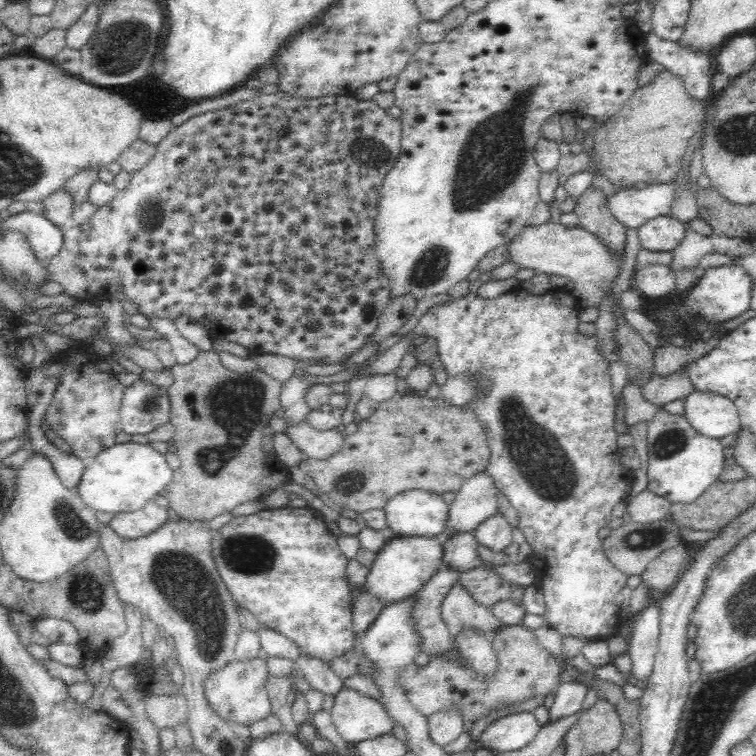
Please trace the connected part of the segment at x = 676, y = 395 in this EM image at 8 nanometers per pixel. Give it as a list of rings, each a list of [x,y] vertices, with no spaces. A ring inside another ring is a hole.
[[[682,368],[668,376],[652,376],[642,386],[642,396],[655,405],[665,405],[672,400],[684,399],[695,390],[690,382],[689,373]]]

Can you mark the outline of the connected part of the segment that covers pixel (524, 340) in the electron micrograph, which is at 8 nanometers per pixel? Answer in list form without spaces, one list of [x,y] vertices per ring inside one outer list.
[[[573,291],[546,292],[545,294],[534,295],[527,292],[510,292],[502,294],[498,298],[482,299],[480,296],[466,294],[459,300],[447,301],[444,304],[438,303],[427,310],[420,318],[411,332],[411,339],[418,336],[434,338],[437,342],[438,354],[447,376],[458,376],[464,372],[471,372],[481,376],[481,380],[489,380],[491,385],[489,391],[481,397],[470,399],[465,405],[473,412],[476,420],[486,431],[488,446],[490,447],[490,460],[488,461],[487,472],[494,479],[494,484],[502,493],[512,508],[518,513],[520,519],[519,529],[525,538],[525,542],[532,547],[532,556],[526,561],[536,566],[536,574],[540,580],[540,588],[545,596],[545,613],[543,617],[547,625],[558,631],[563,636],[574,636],[579,639],[592,640],[596,638],[609,638],[618,633],[624,613],[618,604],[617,597],[622,588],[627,586],[627,577],[618,568],[615,568],[606,557],[602,539],[599,537],[600,530],[608,527],[613,520],[615,507],[623,501],[623,494],[630,480],[623,477],[628,474],[628,469],[621,463],[619,456],[620,447],[617,443],[618,433],[614,431],[614,414],[616,414],[616,399],[612,393],[610,382],[610,361],[600,355],[598,347],[602,345],[596,335],[589,336],[578,332],[578,313],[582,307],[575,298]]]

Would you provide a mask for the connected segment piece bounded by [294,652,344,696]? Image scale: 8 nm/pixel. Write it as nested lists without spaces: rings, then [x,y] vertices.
[[[300,652],[296,660],[295,670],[304,674],[311,689],[319,690],[324,695],[337,695],[343,686],[343,680],[330,668],[330,665],[319,658],[312,658]]]

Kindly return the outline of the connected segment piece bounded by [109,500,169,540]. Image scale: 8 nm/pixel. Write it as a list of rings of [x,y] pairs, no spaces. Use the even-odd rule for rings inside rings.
[[[150,500],[136,512],[116,513],[109,526],[120,538],[136,540],[154,533],[154,530],[162,528],[162,524],[166,524],[168,520],[167,510],[158,506],[155,500]]]

